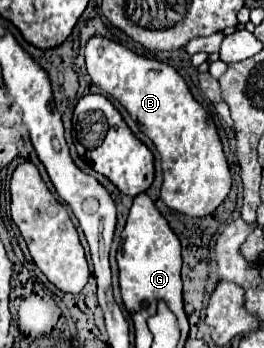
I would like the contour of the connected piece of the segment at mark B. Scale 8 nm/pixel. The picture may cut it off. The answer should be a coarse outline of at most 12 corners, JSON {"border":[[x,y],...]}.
{"border":[[101,36],[95,86],[161,154],[161,200],[203,218],[231,190],[215,122],[167,64]]}

